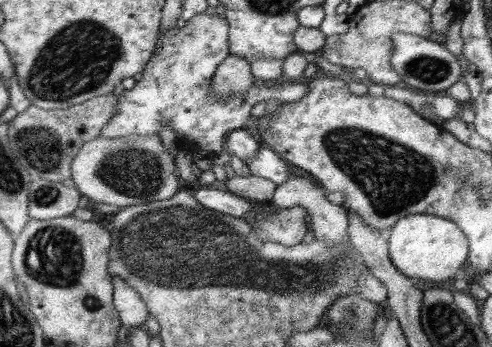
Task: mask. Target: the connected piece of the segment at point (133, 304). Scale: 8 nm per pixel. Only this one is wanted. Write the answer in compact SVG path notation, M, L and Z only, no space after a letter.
M117 275L112 276L112 283L114 286L114 307L118 313L120 325L129 330L141 328L149 314L139 293Z

